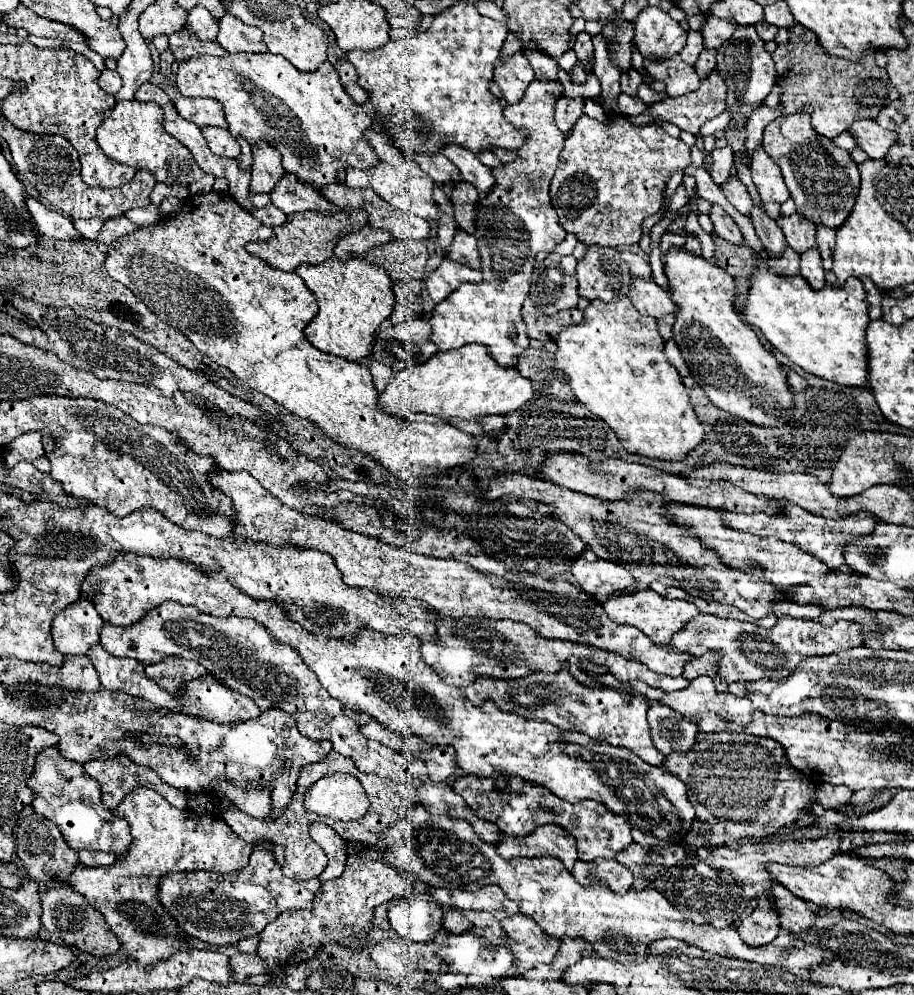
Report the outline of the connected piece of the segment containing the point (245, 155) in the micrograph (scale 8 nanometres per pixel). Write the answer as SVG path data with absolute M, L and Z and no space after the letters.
M237 138L237 142L239 142L239 146L241 146L241 156L237 158L237 162L241 164L241 168L245 168L245 170L251 170L251 166L253 166L253 154L251 154L251 144L247 142L247 140L243 140L243 138Z

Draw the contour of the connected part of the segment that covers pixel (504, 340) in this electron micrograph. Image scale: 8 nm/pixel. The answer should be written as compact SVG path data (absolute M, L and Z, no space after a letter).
M533 82L529 84L529 92L523 96L521 102L509 104L505 108L505 118L515 126L529 128L527 144L517 150L517 160L511 164L505 164L503 168L495 168L495 186L487 196L479 196L477 204L477 230L475 238L479 242L479 254L483 262L483 282L481 284L461 284L457 292L453 292L447 300L439 302L431 314L431 338L435 346L441 352L457 350L465 344L483 344L487 346L487 352L497 364L503 364L503 368L517 368L517 358L529 348L529 336L525 330L525 322L521 318L523 302L529 294L531 274L533 274L533 262L537 252L553 252L553 248L565 238L565 230L557 222L557 212L551 206L549 200L549 182L555 174L559 152L563 148L565 136L555 126L553 110L557 98L563 94L561 82Z

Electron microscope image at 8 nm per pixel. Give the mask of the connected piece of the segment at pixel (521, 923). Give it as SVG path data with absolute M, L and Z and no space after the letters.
M515 914L501 924L507 932L519 974L525 974L533 964L549 964L553 960L561 940L547 936L529 916Z

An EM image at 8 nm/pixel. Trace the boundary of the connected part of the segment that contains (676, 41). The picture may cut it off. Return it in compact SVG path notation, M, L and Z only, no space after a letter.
M645 8L635 20L635 42L643 58L667 60L681 52L687 32L661 8Z

